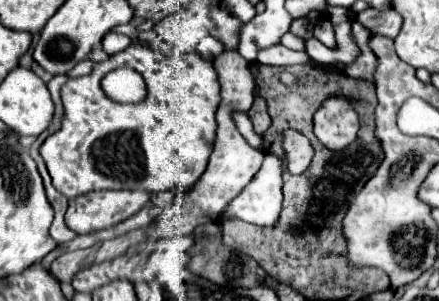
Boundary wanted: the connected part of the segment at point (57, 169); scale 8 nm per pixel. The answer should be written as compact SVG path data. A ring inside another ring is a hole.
M130 45L128 49L112 55L108 61L98 63L90 75L70 79L62 87L62 101L62 129L44 141L40 153L44 155L54 187L68 199L96 189L138 189L148 191L150 195L172 187L188 189L198 181L198 177L204 173L208 165L214 147L212 143L216 139L214 115L220 105L220 85L212 61L200 59L200 55L194 51L162 55L142 45ZM118 67L136 69L144 77L148 85L148 97L144 99L144 103L120 105L112 103L104 95L104 91L100 89L100 79L108 71Z

